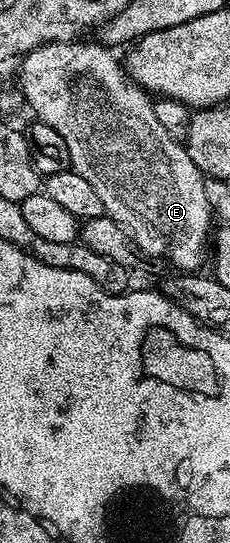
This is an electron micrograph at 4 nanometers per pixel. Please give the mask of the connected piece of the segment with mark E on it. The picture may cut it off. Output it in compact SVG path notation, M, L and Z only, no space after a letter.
M78 40L76 42L52 42L51 44L43 44L39 48L30 50L28 54L20 59L21 62L21 90L25 93L25 98L29 101L29 106L33 109L33 118L38 122L47 124L47 128L55 128L55 132L59 132L59 136L63 136L63 141L67 144L67 156L69 157L69 165L79 176L83 176L83 180L87 180L87 184L91 184L91 188L95 188L95 193L99 196L99 200L103 200L103 208L106 215L114 218L117 223L133 237L133 243L141 249L142 255L153 258L166 258L171 265L177 266L181 272L197 272L202 269L201 266L207 262L207 247L211 242L211 229L209 230L209 218L211 219L211 208L207 204L207 192L205 191L206 177L201 173L199 168L195 168L195 164L191 160L191 156L186 152L184 145L178 139L167 136L163 124L159 124L159 120L155 120L155 112L153 111L153 102L150 95L142 90L136 82L132 81L123 69L119 58L116 58L112 49L106 48L100 44L85 44L85 41Z

